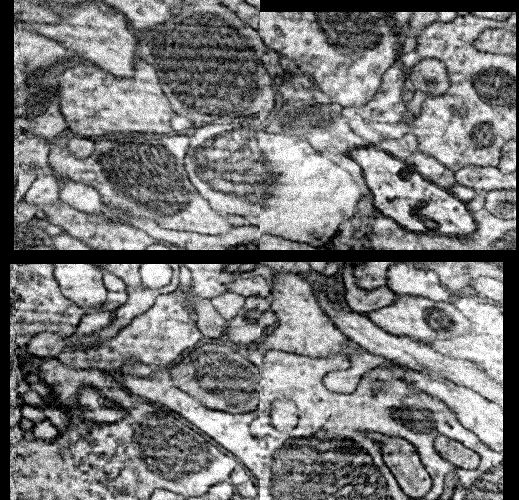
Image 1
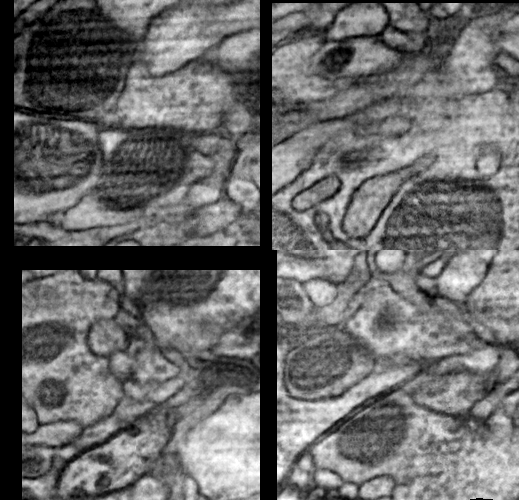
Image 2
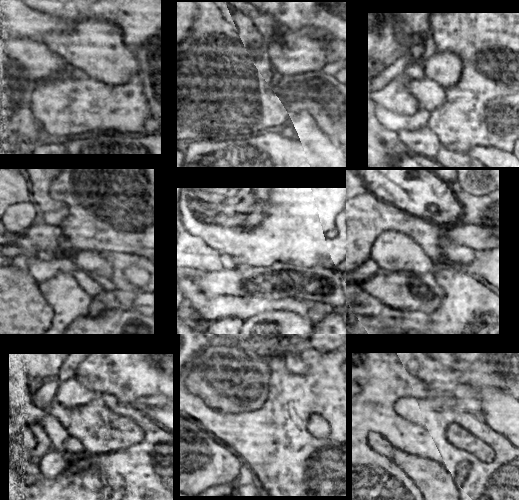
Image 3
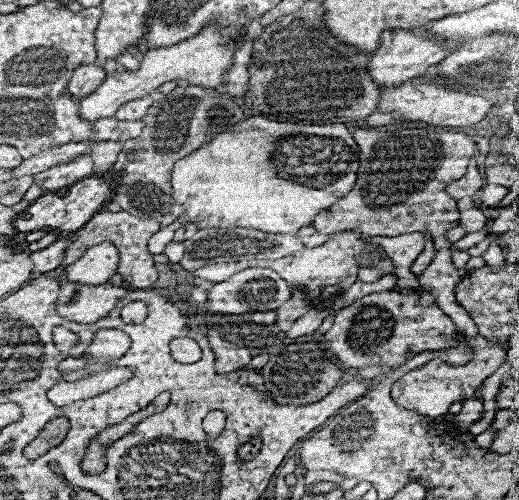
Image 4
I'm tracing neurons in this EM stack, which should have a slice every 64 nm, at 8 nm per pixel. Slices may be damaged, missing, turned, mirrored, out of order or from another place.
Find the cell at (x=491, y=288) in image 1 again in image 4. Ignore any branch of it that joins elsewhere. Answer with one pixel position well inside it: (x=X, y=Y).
(x=50, y=258)

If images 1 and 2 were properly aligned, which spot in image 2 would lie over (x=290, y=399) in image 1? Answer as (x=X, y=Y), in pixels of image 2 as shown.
(x=482, y=140)

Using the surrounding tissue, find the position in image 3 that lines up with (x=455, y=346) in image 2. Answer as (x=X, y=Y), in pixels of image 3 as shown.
(x=98, y=383)

